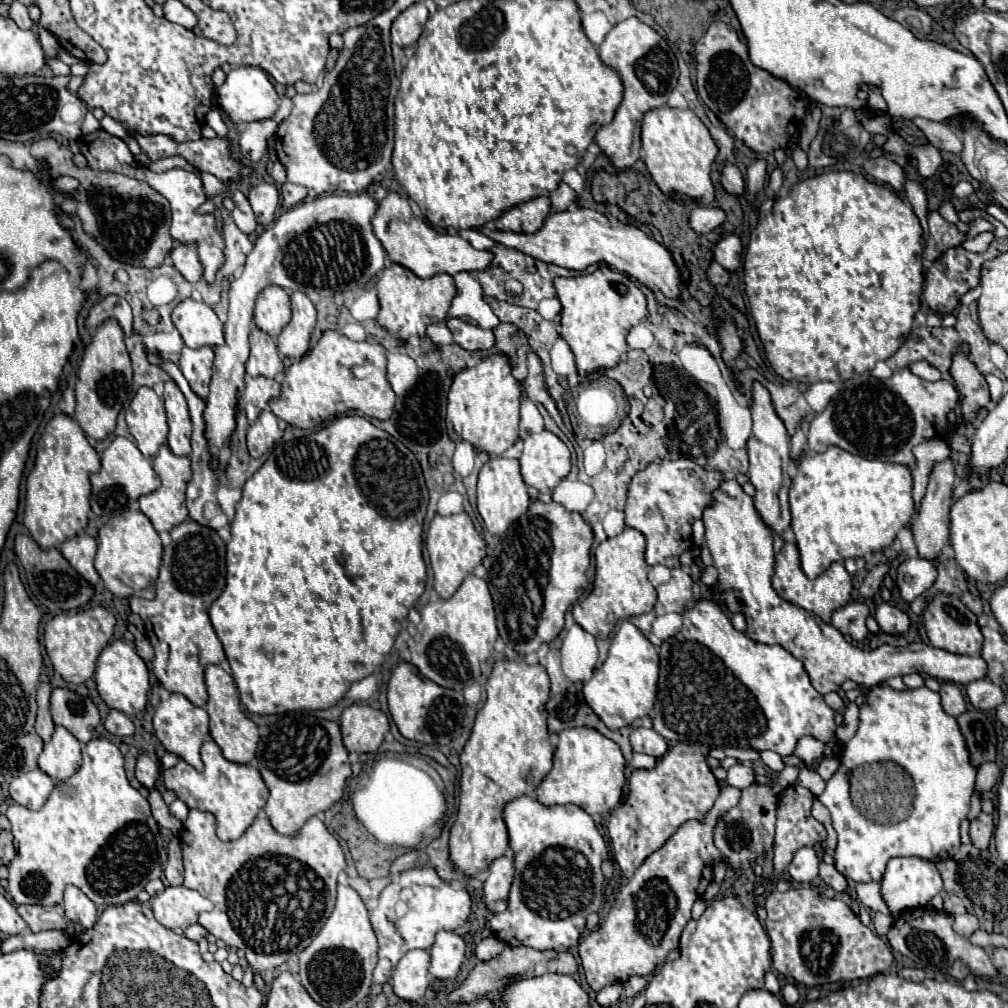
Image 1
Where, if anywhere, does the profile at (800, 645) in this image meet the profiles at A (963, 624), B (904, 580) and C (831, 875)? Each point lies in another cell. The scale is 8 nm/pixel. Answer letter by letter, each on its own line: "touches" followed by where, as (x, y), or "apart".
A: touches (950, 651)
B: apart
C: apart

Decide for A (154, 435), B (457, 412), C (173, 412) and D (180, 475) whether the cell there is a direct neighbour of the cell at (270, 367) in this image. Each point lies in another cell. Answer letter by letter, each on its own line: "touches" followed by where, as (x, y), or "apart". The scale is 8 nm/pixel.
A: apart
B: apart
C: apart
D: apart

